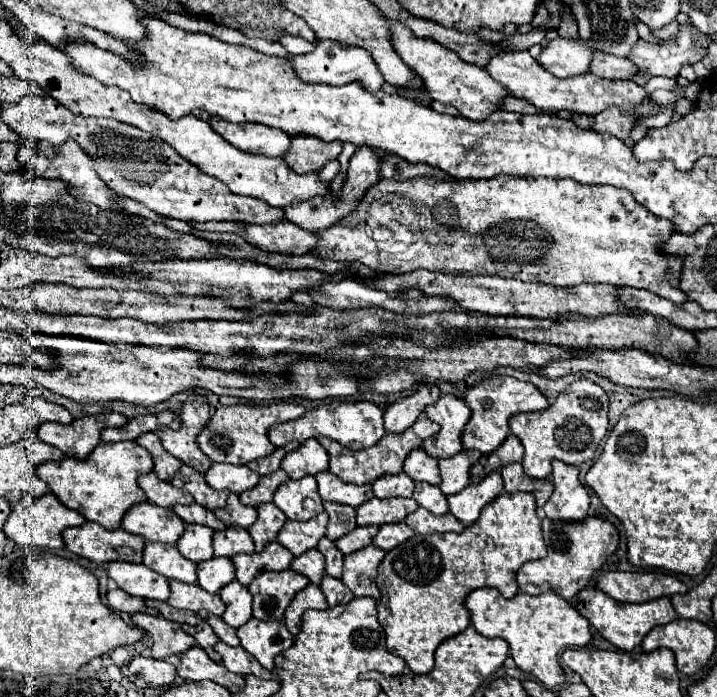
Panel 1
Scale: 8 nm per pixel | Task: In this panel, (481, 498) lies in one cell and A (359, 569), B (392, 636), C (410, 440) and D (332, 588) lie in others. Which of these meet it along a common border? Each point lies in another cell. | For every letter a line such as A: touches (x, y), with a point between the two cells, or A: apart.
A: apart
B: touches (483, 508)
C: apart
D: apart

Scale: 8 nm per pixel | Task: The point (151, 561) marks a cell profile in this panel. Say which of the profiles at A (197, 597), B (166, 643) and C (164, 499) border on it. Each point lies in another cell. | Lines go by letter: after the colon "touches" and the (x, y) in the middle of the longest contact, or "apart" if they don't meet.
A: touches (182, 582)
B: apart
C: apart

